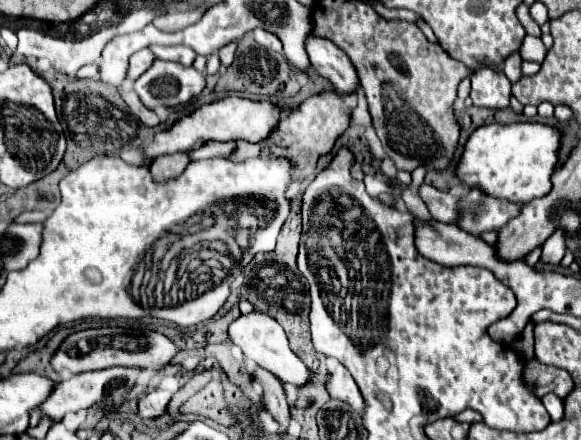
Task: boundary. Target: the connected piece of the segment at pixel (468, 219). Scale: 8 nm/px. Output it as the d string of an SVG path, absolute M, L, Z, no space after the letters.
M469 190L469 194L459 202L459 212L459 226L467 232L481 234L487 230L499 230L505 222L517 216L519 206L511 202L501 202L497 198L487 198L477 190Z

